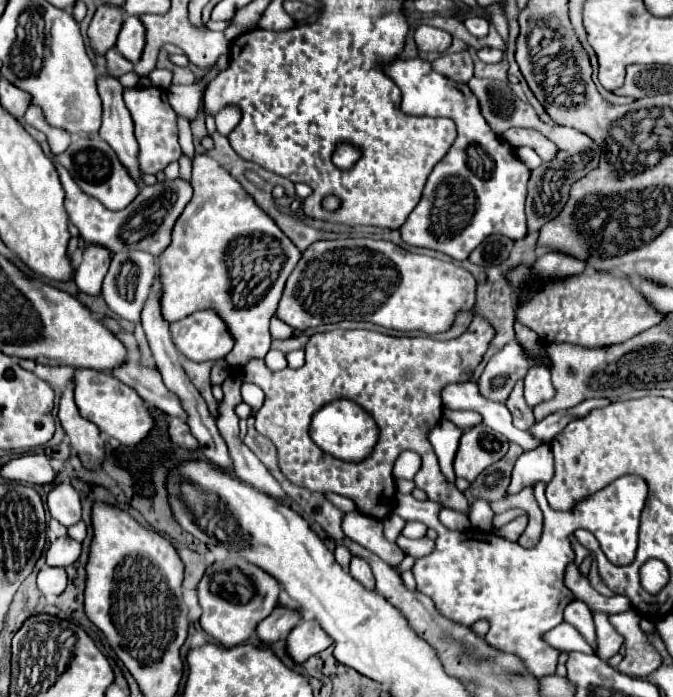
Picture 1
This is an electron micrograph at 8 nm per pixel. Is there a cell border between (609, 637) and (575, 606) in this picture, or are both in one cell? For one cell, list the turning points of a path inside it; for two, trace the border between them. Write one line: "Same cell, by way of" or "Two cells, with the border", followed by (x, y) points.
Two cells, with the border (591, 611), (597, 635), (596, 654)

